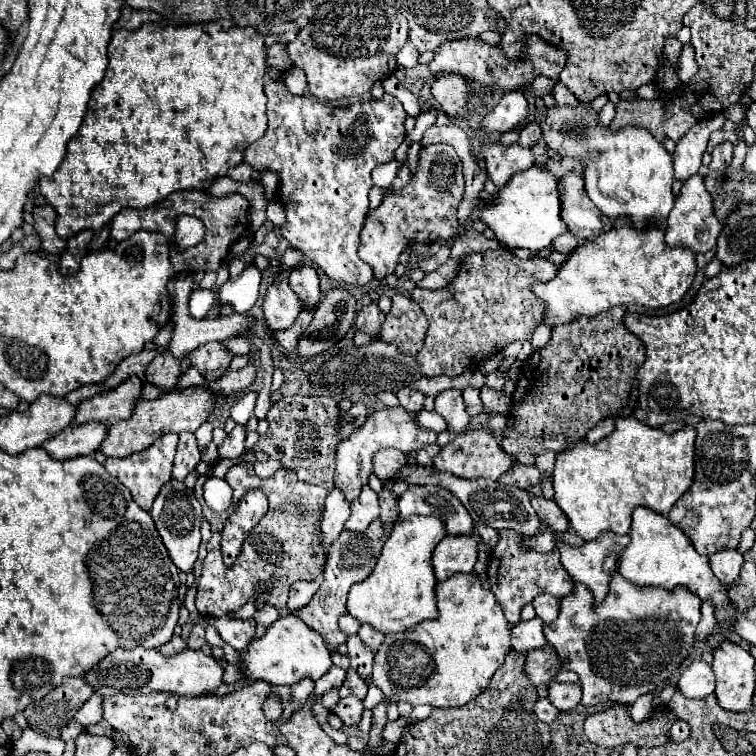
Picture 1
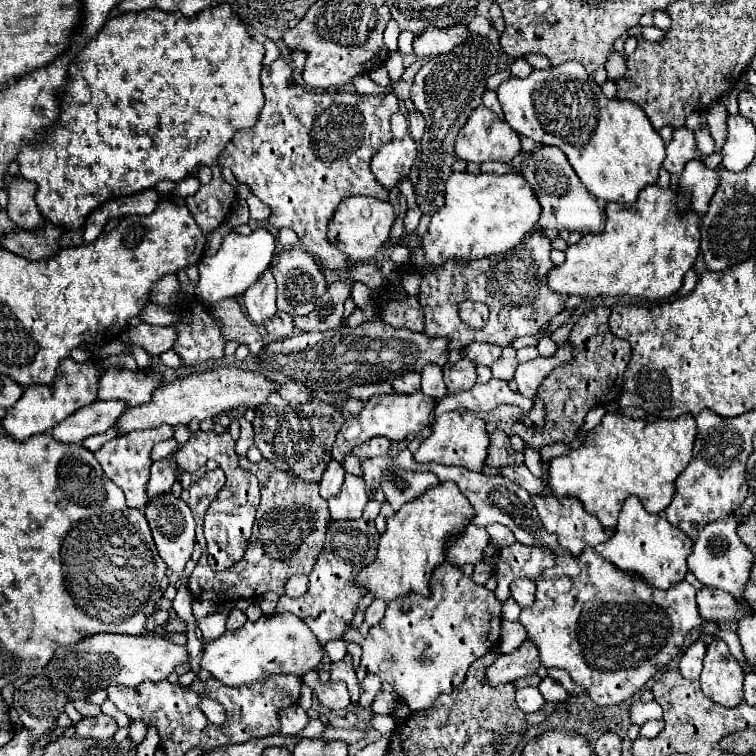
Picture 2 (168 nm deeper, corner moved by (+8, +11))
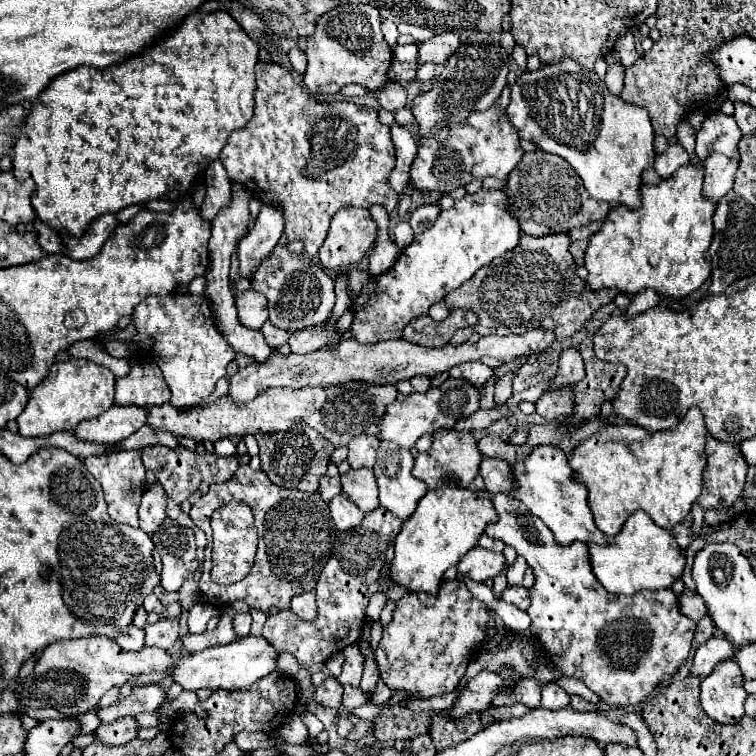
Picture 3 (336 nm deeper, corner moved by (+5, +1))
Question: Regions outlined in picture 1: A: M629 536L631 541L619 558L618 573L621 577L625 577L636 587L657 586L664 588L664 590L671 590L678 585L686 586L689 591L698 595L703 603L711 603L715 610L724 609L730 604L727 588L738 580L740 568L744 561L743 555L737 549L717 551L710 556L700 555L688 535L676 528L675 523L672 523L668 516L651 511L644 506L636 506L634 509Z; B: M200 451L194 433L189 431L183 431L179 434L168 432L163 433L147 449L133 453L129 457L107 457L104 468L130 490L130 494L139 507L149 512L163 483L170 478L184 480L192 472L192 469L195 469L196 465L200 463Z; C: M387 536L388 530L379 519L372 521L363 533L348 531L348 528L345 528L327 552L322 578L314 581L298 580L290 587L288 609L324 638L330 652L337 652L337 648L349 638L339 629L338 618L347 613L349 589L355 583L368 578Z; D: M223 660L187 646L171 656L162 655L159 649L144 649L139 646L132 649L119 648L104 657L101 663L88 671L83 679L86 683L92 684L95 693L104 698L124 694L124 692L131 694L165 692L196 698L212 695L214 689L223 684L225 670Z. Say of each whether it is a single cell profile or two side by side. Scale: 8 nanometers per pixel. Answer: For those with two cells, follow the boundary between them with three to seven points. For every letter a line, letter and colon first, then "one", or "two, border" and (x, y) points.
A: two, border (709, 556), (711, 570), (728, 586)
B: two, border (179, 434), (171, 468), (171, 477)
C: two, border (320, 579), (319, 586), (311, 599), (305, 606), (294, 613)
D: one

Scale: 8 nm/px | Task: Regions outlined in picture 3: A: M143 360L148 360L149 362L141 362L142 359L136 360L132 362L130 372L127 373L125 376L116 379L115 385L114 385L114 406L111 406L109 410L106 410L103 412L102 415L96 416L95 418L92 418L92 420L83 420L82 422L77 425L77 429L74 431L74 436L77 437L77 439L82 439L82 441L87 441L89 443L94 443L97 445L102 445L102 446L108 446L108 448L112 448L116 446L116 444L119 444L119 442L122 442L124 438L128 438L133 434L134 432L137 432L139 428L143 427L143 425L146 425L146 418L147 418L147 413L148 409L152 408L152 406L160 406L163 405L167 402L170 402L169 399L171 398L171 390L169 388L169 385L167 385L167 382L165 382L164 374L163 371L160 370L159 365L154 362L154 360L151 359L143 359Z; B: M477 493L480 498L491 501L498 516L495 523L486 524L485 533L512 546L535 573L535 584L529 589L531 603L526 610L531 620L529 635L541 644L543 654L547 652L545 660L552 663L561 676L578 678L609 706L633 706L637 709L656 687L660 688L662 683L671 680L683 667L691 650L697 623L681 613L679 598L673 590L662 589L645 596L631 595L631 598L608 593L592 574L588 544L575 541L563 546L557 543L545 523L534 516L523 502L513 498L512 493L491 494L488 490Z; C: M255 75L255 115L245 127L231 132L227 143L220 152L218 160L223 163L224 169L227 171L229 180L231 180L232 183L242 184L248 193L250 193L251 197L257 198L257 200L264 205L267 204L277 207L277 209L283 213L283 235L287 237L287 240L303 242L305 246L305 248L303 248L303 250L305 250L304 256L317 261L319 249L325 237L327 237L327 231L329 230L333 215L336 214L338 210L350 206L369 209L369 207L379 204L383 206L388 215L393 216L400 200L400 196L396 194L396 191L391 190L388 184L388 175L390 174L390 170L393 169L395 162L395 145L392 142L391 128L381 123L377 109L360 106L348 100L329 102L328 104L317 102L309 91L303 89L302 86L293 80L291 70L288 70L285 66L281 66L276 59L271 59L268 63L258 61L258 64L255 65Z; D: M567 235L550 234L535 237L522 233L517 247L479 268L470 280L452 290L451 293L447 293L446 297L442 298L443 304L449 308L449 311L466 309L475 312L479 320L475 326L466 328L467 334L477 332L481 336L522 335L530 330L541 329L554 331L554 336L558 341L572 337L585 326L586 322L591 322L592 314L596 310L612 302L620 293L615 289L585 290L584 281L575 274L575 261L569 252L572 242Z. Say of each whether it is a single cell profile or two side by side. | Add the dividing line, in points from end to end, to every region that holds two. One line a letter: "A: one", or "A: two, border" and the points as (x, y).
A: two, border (114, 405), (139, 405), (146, 410)
B: one
C: one
D: one

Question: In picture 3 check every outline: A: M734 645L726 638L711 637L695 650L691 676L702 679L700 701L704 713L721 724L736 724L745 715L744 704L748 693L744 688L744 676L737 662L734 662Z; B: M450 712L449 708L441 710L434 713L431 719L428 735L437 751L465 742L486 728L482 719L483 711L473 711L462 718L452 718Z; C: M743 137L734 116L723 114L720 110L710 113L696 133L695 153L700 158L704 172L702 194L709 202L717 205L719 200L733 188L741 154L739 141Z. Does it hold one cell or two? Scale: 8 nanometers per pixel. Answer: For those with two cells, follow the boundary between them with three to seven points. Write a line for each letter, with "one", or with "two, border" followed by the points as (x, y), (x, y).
A: two, border (733, 659), (721, 660), (709, 673), (701, 678)
B: one
C: two, border (701, 161), (713, 152), (722, 153), (726, 157), (732, 157), (738, 161)

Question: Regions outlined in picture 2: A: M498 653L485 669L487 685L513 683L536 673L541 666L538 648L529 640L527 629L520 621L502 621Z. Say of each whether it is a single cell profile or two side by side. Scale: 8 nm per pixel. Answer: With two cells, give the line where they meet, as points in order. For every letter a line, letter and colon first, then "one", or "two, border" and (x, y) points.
A: two, border (528, 640), (526, 639), (510, 653), (499, 653)

